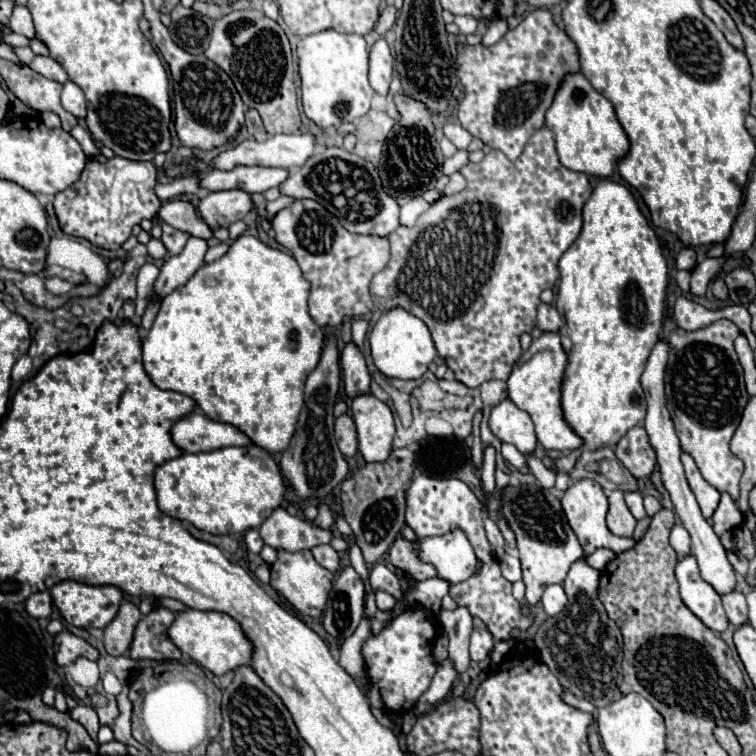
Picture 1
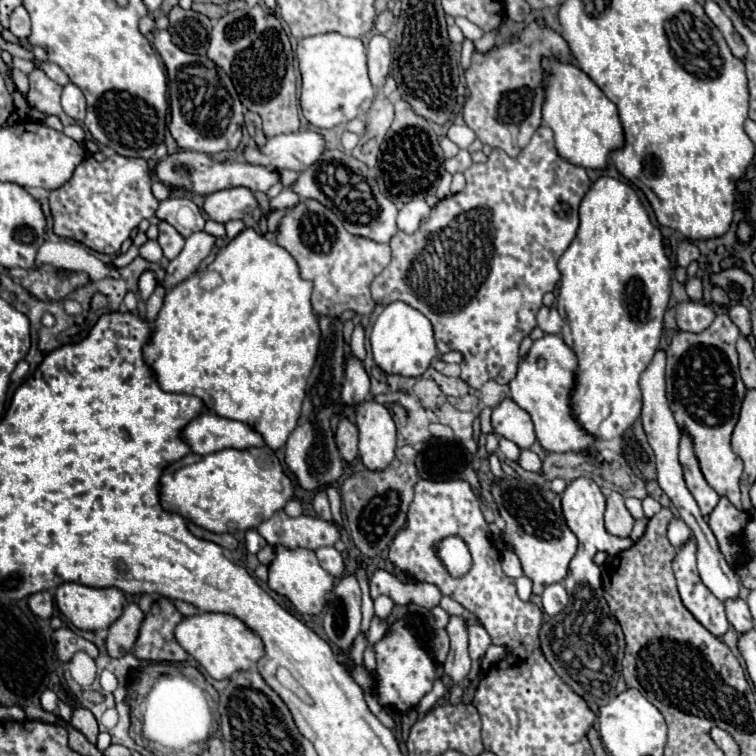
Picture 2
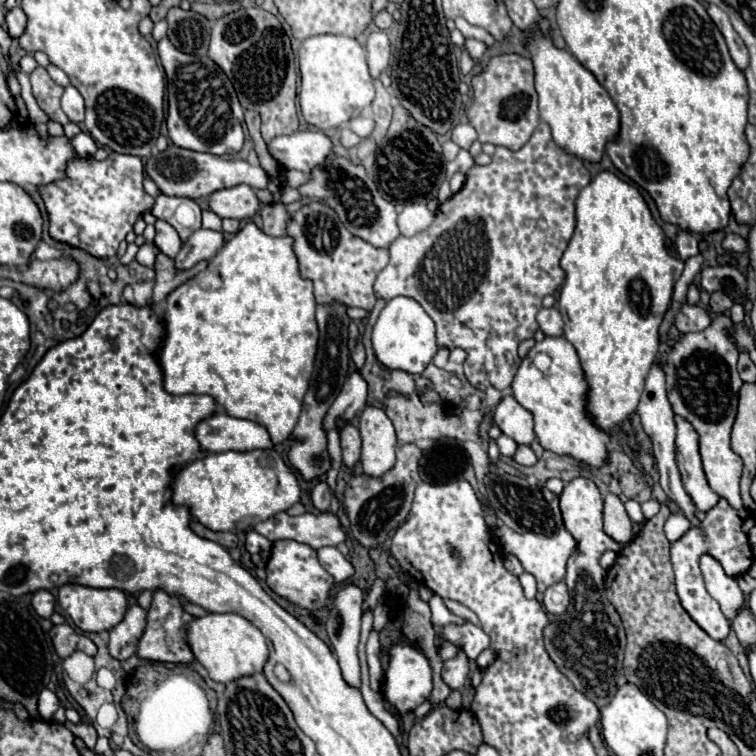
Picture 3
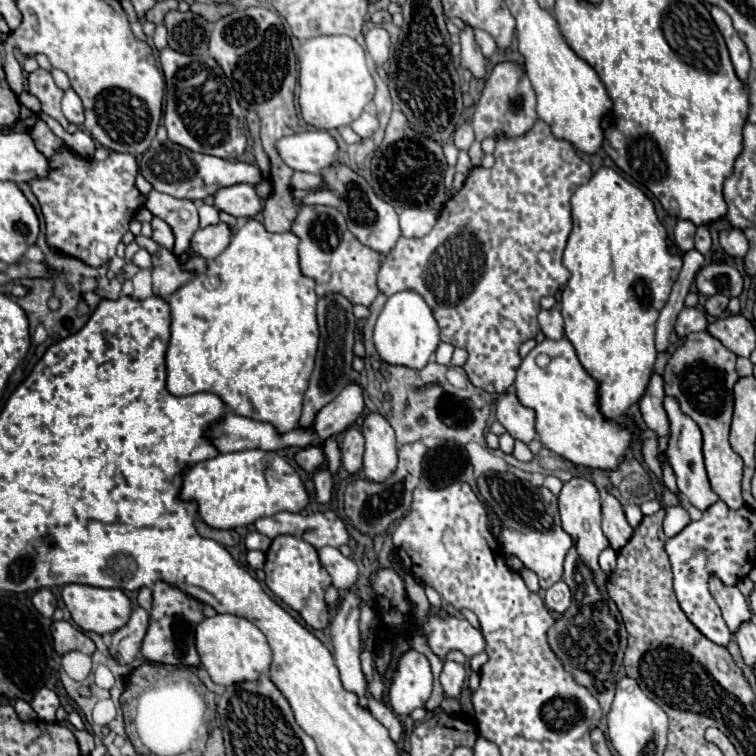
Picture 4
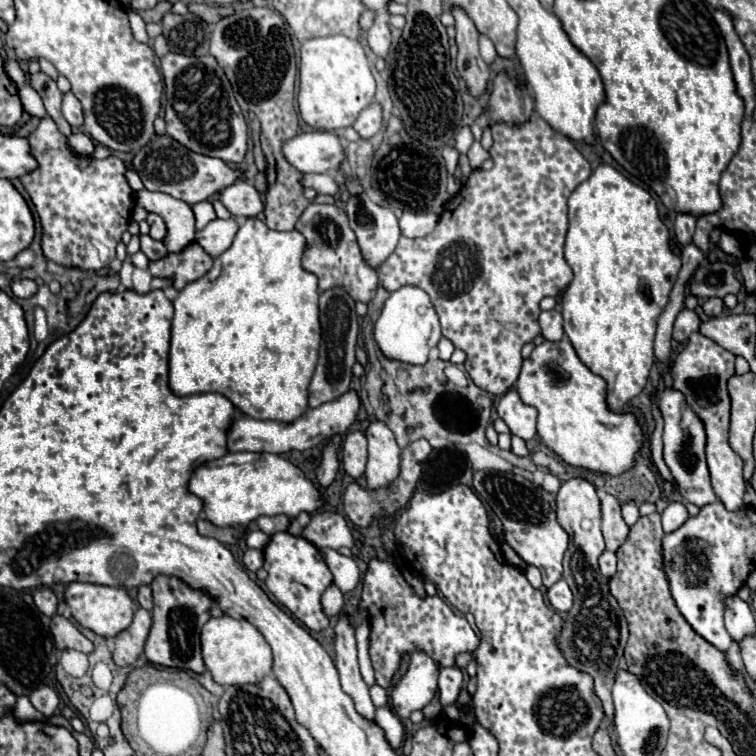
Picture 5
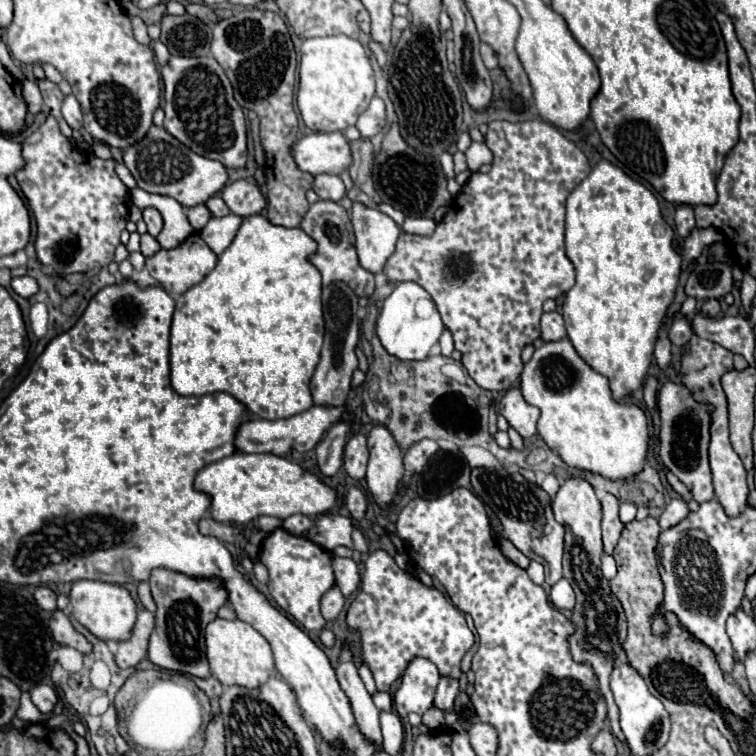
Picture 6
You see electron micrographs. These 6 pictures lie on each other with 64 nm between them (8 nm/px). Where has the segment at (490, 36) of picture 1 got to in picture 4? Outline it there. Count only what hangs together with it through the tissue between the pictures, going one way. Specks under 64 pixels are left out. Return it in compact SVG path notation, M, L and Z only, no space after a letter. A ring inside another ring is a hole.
M466 28L460 32L460 44L462 44L462 52L460 52L462 66L470 68L470 72L476 78L484 78L486 76L486 58L482 54L478 42L474 40L472 28Z

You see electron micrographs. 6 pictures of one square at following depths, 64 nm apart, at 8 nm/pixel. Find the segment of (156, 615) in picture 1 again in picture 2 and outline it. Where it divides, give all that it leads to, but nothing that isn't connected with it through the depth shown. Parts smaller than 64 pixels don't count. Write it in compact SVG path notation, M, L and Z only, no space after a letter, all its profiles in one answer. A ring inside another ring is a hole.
M158 598L152 610L144 616L138 640L132 654L140 660L154 662L182 662L188 654L174 640L174 628L182 620L182 614L172 606L168 598Z

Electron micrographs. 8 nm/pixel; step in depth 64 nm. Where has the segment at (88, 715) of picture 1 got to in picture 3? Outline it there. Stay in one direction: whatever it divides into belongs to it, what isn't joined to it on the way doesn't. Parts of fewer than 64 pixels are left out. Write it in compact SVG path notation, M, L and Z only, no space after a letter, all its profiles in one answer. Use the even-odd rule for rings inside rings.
M82 720L80 724L72 724L72 722L66 722L64 724L74 736L78 736L78 738L82 738L84 742L86 742L86 746L88 748L94 748L94 744L96 744L96 738L98 738L98 734L96 734L96 728L92 726L92 722L86 722L86 720Z

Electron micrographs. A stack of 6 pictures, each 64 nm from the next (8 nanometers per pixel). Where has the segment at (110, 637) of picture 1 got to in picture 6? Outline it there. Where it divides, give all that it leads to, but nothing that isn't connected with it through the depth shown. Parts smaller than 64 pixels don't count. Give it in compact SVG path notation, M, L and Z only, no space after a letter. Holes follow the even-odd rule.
M140 610L130 638L118 642L118 652L114 658L120 668L124 670L134 668L142 658L146 658L146 648L152 628L154 628L154 614L150 614L148 610Z

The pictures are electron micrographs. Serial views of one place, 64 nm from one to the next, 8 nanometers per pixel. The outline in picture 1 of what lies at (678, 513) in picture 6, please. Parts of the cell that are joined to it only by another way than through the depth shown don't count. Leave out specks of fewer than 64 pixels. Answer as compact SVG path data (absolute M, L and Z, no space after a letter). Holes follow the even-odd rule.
M676 524L676 526L672 528L672 534L670 534L670 546L676 550L678 558L686 558L686 556L690 556L692 544L690 544L690 534L686 532L684 526Z

